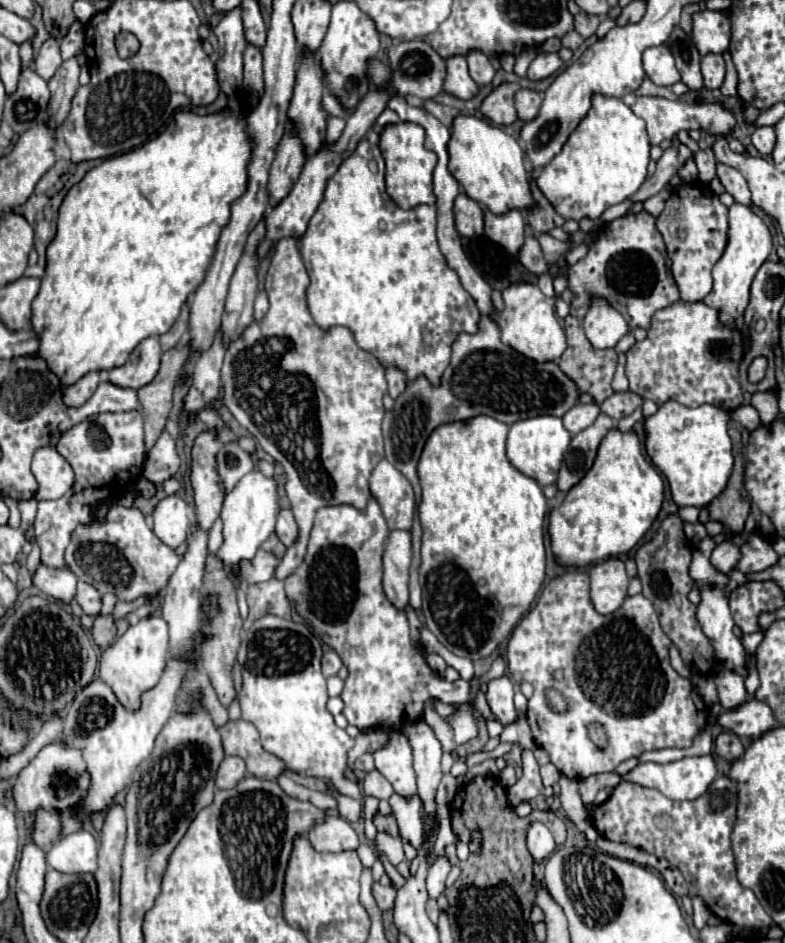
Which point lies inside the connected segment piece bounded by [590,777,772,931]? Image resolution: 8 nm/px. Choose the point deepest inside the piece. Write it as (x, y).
(694, 836)

